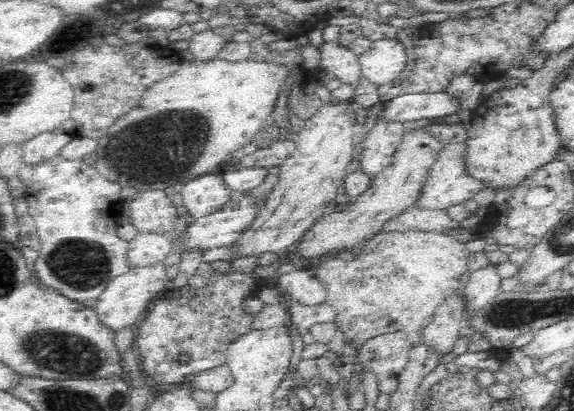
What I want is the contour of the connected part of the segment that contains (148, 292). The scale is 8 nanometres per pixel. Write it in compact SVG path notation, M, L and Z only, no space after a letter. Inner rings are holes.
M168 260L157 261L153 265L132 267L124 275L119 275L105 287L100 298L93 303L98 311L101 323L111 327L111 330L119 331L122 327L137 326L143 319L149 305L170 287L170 280L167 277Z

